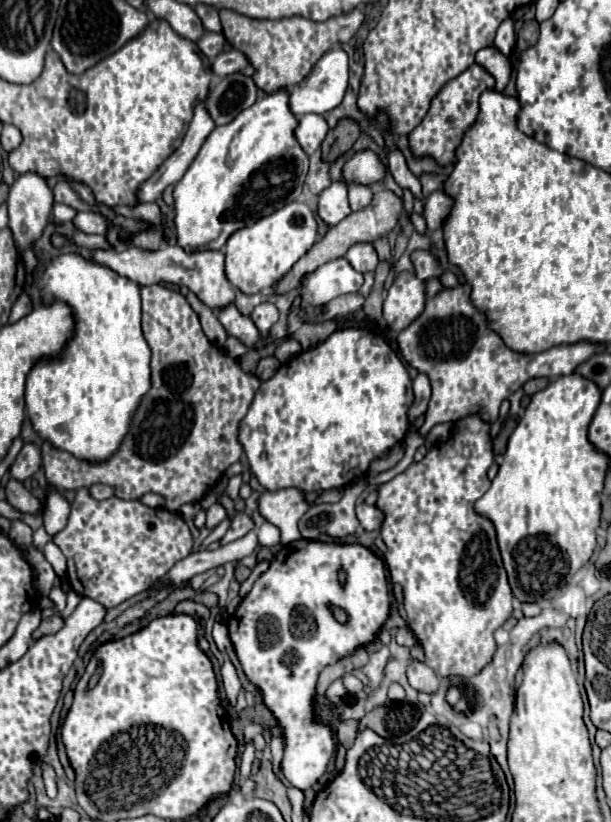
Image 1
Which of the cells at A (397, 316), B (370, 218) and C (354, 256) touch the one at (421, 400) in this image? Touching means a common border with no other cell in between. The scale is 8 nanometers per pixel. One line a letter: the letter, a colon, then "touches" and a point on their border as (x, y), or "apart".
A: apart
B: apart
C: apart

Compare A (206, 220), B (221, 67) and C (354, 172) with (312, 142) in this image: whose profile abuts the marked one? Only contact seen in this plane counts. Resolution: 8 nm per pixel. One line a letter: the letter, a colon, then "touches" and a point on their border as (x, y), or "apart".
A: touches (297, 138)
B: apart
C: apart

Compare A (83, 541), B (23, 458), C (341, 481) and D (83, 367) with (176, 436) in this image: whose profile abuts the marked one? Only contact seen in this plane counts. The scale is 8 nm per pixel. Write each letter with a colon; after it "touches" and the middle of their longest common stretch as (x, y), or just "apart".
A: touches (125, 499)
B: touches (41, 456)
C: touches (242, 419)
D: touches (135, 410)

